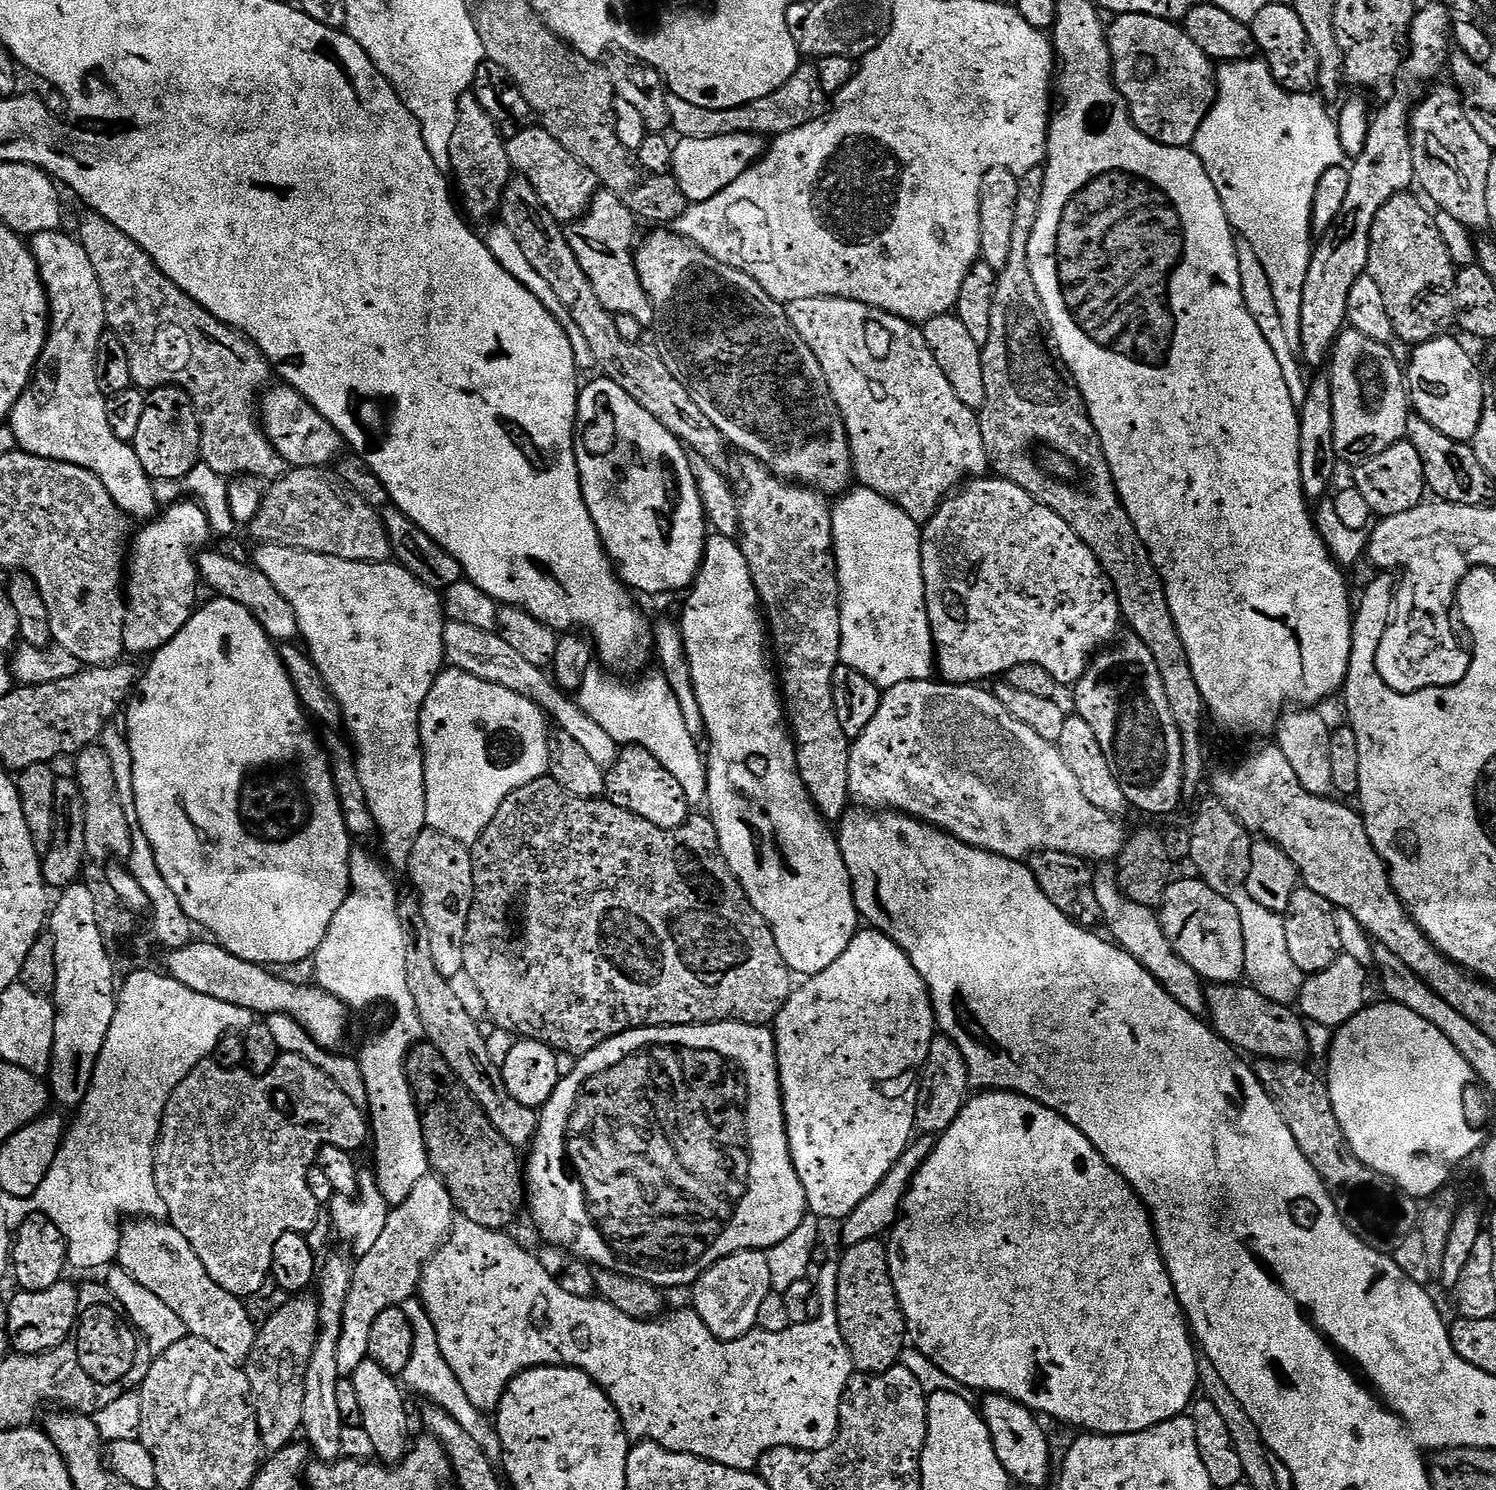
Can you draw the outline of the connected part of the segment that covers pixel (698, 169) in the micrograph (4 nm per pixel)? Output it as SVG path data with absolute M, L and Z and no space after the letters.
M726 134L722 138L680 138L674 144L674 166L672 175L676 177L682 194L689 204L701 204L714 194L726 190L746 170L751 168L766 151L766 140L754 134Z

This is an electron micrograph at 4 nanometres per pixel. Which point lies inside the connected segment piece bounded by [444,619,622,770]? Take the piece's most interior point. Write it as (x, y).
(479, 651)

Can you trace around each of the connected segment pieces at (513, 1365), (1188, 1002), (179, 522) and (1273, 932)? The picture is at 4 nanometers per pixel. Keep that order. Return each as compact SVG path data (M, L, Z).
M463 1218L457 1219L453 1223L452 1233L444 1241L444 1245L432 1255L432 1259L424 1265L424 1272L420 1275L418 1299L430 1314L434 1330L438 1330L438 1344L442 1346L442 1354L446 1362L450 1362L450 1368L457 1375L458 1382L462 1382L462 1388L466 1390L470 1402L474 1402L474 1406L481 1412L495 1413L500 1407L504 1391L508 1389L508 1383L519 1372L531 1368L577 1368L590 1374L590 1378L594 1378L594 1382L598 1382L598 1386L607 1392L610 1402L622 1418L624 1431L629 1437L640 1442L661 1444L671 1452L690 1454L734 1470L753 1471L760 1460L776 1448L797 1448L817 1452L829 1448L839 1436L844 1391L848 1389L848 1381L854 1375L854 1365L840 1329L840 1317L836 1315L835 1307L829 1306L820 1317L817 1315L809 1323L793 1324L781 1332L757 1330L741 1340L719 1340L714 1334L710 1334L706 1322L702 1322L702 1318L695 1310L676 1312L673 1316L668 1314L663 1319L635 1320L630 1318L630 1314L622 1314L622 1310L618 1310L613 1304L608 1304L603 1298L574 1298L574 1294L562 1290L562 1286L558 1286L558 1282L550 1274L546 1274L546 1270L542 1270L539 1255L532 1253L531 1256L518 1241L511 1240L508 1235L509 1233L504 1230L478 1226L478 1222L470 1222Z
M1108 866L1101 868L1104 869L1096 872L1094 890L1098 906L1102 906L1102 924L1108 927L1107 935L1120 945L1122 951L1136 959L1168 991L1170 998L1178 1002L1178 1006L1190 1010L1190 1014L1203 1017L1208 1007L1205 981L1194 970L1190 970L1190 966L1186 966L1178 954L1174 954L1170 938L1166 938L1166 930L1162 930L1157 909L1138 906L1138 902L1120 891L1120 881L1116 879L1113 869Z
M184 502L188 504L172 504L168 509L161 511L159 516L148 523L143 525L144 528L140 533L135 533L134 543L130 548L130 567L126 572L126 603L128 605L128 613L126 614L126 630L124 631L124 651L125 653L131 654L133 652L136 656L147 657L149 654L155 654L162 646L166 646L175 636L178 634L178 630L182 630L182 626L186 626L186 622L192 616L193 612L198 607L198 599L196 600L196 584L198 585L198 564L194 559L194 552L192 556L191 548L200 550L205 547L204 544L210 537L210 527L208 525L208 518L204 513L203 508L195 502Z
M1246 890L1231 897L1232 905L1242 918L1242 938L1244 939L1244 976L1247 983L1258 990L1270 1002L1295 1005L1300 999L1300 991L1306 979L1306 973L1294 966L1294 958L1286 948L1286 926L1281 913L1266 910L1259 902L1254 902Z

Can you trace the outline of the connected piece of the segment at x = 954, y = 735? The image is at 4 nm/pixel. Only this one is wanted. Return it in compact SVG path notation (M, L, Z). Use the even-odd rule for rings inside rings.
M939 679L907 680L898 682L898 686L887 689L881 695L878 714L870 720L870 726L851 741L852 753L850 754L850 797L856 800L864 810L895 810L903 812L905 816L915 816L926 824L932 824L935 828L942 828L952 836L956 836L962 842L966 842L975 848L981 848L987 852L993 852L999 856L1005 856L1011 860L1027 861L1036 852L1046 850L1058 850L1066 854L1083 856L1089 862L1112 862L1119 857L1124 849L1126 831L1120 825L1121 821L1115 816L1106 814L1106 810L1098 810L1086 794L1082 794L1082 786L1078 786L1078 778L1074 778L1074 770L1066 766L1066 758L1062 758L1059 747L1056 744L1046 742L1046 738L1038 738L1030 726L1018 722L1014 714L996 696L995 691L988 692L984 686L970 684L946 684Z

